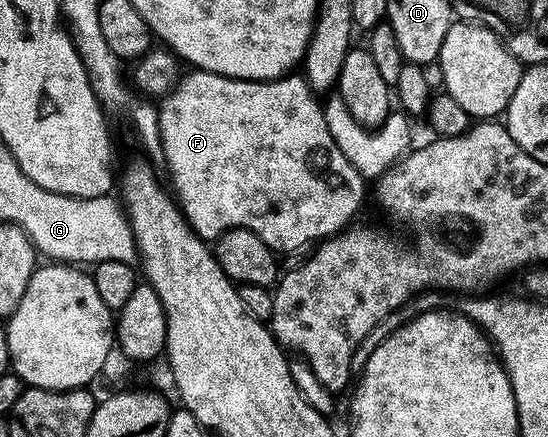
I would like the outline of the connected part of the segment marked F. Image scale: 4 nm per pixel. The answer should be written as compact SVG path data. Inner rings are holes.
M189 71L180 78L172 90L164 94L157 111L159 135L161 136L160 156L165 157L165 165L169 168L169 177L173 180L173 189L176 200L179 202L185 220L192 227L193 232L202 239L220 238L221 234L228 233L230 229L246 229L259 239L268 249L278 254L289 253L292 249L301 249L308 241L320 242L322 239L336 237L338 233L350 228L354 224L353 216L361 209L361 200L365 197L366 178L361 176L356 167L339 151L335 139L331 139L331 131L327 131L327 119L322 102L316 101L315 90L309 86L308 81L301 75L286 75L276 81L241 81L237 77L224 77L218 73L204 71Z

